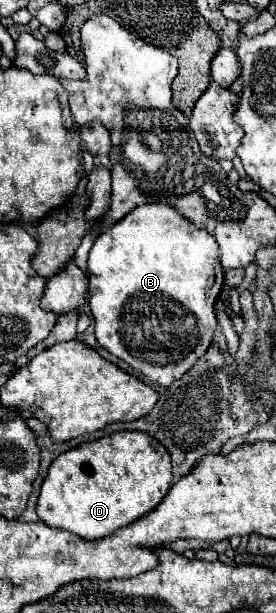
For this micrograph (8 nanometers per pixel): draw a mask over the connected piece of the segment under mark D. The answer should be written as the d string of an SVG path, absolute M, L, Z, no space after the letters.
M116 432L116 434L112 434L112 436L104 436L104 438L100 438L100 440L86 442L86 444L82 444L82 446L78 446L78 448L72 448L72 450L60 454L60 456L50 464L48 476L46 476L46 480L42 482L42 488L40 488L40 496L38 496L38 504L36 504L36 514L38 514L38 518L40 518L44 524L50 524L52 528L60 528L60 530L72 532L72 534L76 534L76 536L80 536L80 538L84 538L84 540L100 540L100 538L106 538L106 536L114 534L118 528L124 528L124 526L132 524L134 520L138 520L140 516L148 514L150 510L154 510L154 508L162 502L162 498L168 494L170 486L172 486L172 464L170 464L170 456L168 456L166 448L160 446L156 438L152 438L152 436L144 434L144 432Z

